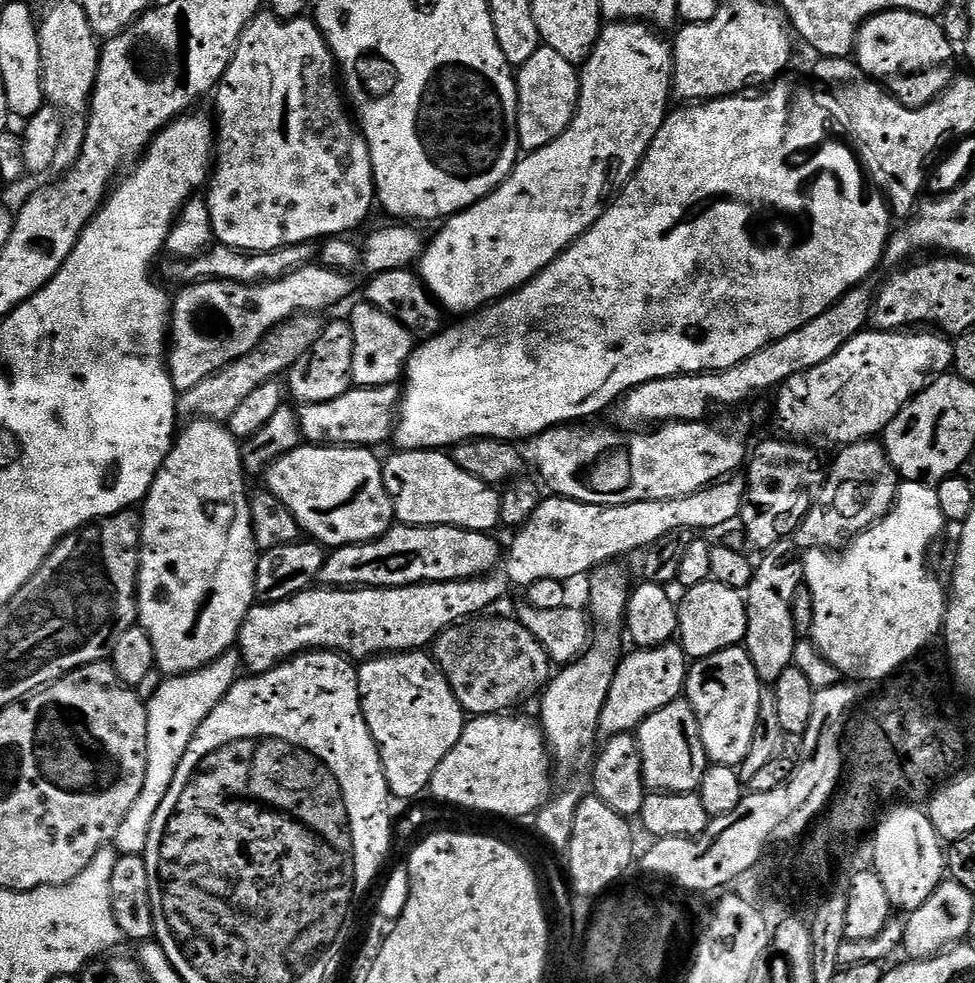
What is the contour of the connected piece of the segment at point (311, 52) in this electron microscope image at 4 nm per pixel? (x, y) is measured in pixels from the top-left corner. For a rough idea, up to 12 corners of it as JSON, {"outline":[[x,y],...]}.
{"outline":[[261,11],[214,93],[213,235],[352,234],[370,146],[315,19]]}

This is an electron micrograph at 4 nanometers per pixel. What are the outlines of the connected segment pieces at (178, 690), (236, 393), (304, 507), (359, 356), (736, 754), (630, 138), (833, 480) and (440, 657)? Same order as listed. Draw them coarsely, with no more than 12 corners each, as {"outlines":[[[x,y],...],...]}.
{"outlines":[[[239,651],[147,697],[146,782],[114,847],[143,856],[202,722],[236,684]],[[302,312],[250,354],[179,393],[184,418],[226,422],[318,342],[325,321]],[[305,443],[266,488],[325,549],[394,524],[382,460]],[[367,302],[353,310],[353,385],[405,375],[413,333]],[[743,646],[689,667],[712,764],[739,769],[762,682]],[[601,27],[550,146],[424,245],[464,318],[603,214],[664,125],[672,50]],[[875,439],[839,449],[796,529],[839,550],[876,524],[902,483]],[[519,619],[434,641],[469,717],[507,713],[554,672]]]}

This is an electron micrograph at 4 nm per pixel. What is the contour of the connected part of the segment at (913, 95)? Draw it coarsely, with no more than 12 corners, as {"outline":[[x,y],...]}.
{"outline":[[880,12],[854,63],[908,108],[957,75],[939,19]]}

